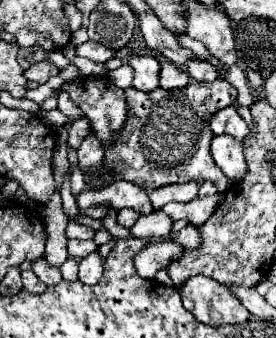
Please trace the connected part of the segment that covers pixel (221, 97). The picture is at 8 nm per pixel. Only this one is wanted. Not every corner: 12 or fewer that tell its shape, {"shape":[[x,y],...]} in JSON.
{"shape":[[224,79],[126,89],[128,123],[104,179],[162,187],[230,181],[210,155]]}

